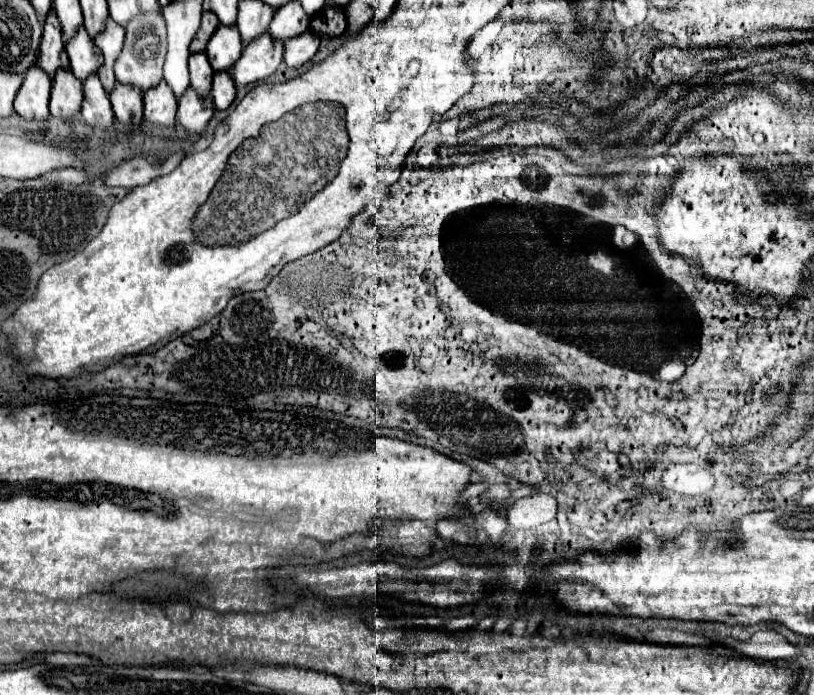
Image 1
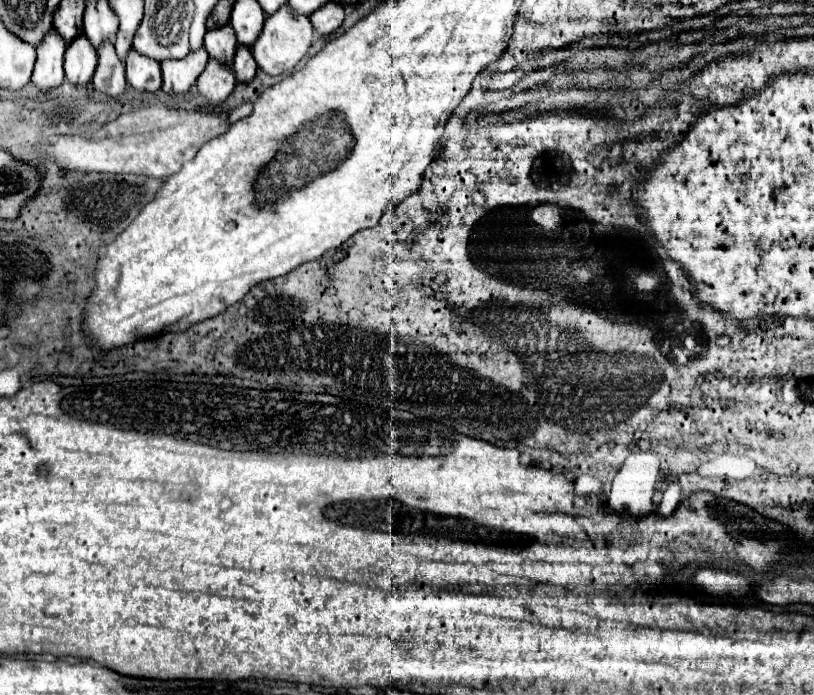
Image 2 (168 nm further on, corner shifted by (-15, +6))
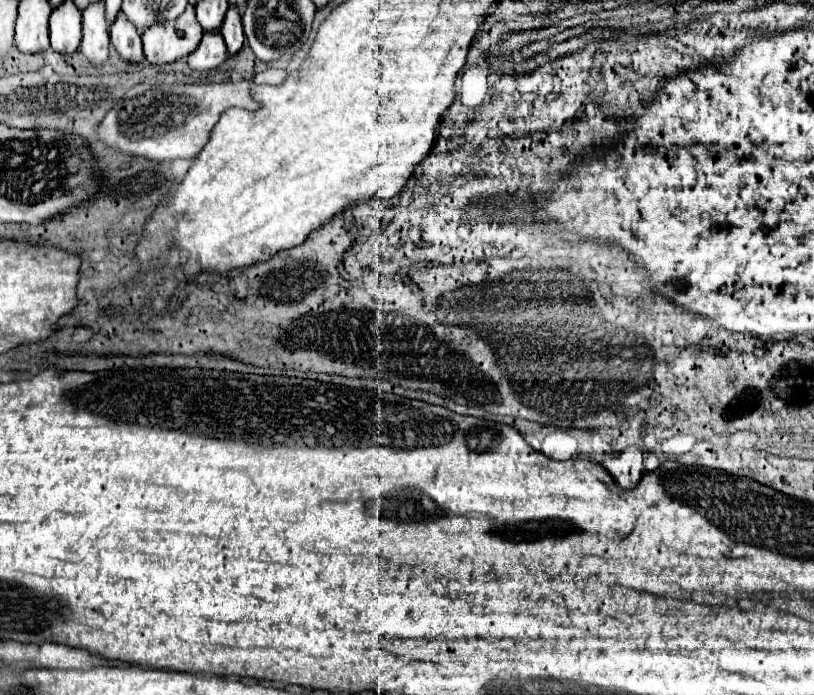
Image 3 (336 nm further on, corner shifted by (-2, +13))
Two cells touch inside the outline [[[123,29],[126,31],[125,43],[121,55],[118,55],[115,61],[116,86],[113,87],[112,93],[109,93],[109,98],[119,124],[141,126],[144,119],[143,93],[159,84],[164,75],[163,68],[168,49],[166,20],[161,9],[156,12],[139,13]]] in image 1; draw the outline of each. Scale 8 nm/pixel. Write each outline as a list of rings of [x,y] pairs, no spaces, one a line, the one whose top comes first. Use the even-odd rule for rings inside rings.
[[[161,9],[156,12],[139,13],[123,29],[126,31],[126,38],[123,51],[114,65],[116,81],[122,82],[122,85],[133,85],[144,93],[163,79],[168,49],[166,20]]]
[[[116,81],[109,93],[117,122],[124,126],[141,126],[144,119],[144,100],[142,90],[133,85],[122,85]]]

